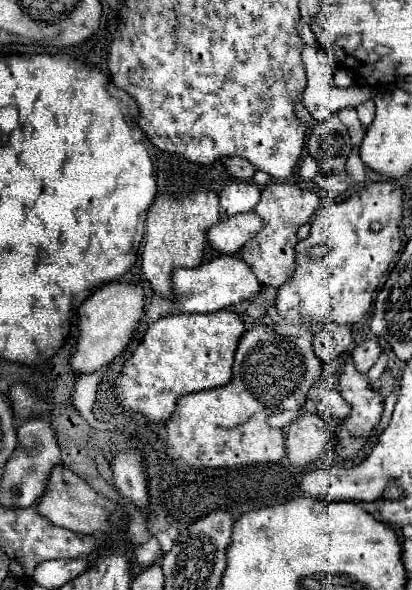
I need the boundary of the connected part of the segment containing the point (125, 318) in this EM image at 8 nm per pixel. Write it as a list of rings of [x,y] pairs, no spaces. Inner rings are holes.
[[[112,282],[104,284],[82,302],[82,306],[78,308],[80,338],[76,344],[76,352],[70,358],[70,366],[76,374],[90,374],[110,364],[128,346],[144,316],[144,300],[146,292],[140,284]]]

